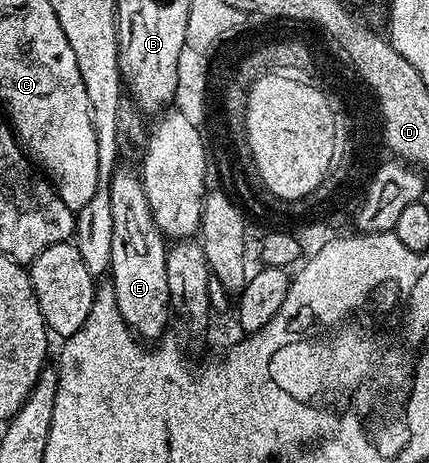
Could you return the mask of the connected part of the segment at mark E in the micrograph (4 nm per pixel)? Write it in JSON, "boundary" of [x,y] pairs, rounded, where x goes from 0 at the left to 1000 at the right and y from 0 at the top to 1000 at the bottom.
{"boundary":[[[296,354],[280,356],[259,382],[263,544],[254,607],[268,633],[273,665],[308,721],[333,734],[371,734],[382,728],[380,711],[389,693],[403,687],[387,596],[394,523],[357,475],[326,374],[303,363]]]}

